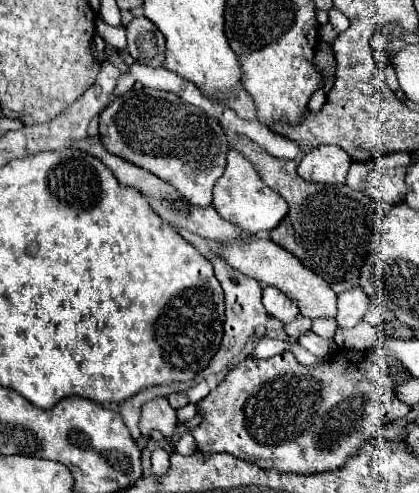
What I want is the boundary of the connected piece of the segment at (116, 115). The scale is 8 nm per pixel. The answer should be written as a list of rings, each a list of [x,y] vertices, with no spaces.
[[[131,89],[109,103],[99,115],[99,137],[109,153],[167,181],[191,205],[211,205],[213,185],[225,171],[229,141],[219,121],[201,107],[183,103],[175,93]]]

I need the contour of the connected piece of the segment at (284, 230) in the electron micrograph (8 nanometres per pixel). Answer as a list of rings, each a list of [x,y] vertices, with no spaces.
[[[237,135],[233,147],[241,149],[243,155],[255,163],[263,181],[289,203],[289,213],[271,231],[271,241],[293,253],[305,267],[315,271],[327,283],[349,281],[351,285],[357,285],[359,271],[367,259],[367,247],[371,247],[375,239],[373,223],[379,219],[377,203],[365,191],[353,191],[347,185],[325,187],[321,183],[305,183],[297,175],[295,161],[271,157],[247,137]]]

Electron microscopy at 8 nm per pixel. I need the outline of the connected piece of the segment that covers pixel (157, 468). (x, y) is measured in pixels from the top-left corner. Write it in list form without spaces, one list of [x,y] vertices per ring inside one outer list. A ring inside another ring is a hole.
[[[155,449],[151,457],[151,473],[161,477],[169,469],[169,453],[165,449]]]

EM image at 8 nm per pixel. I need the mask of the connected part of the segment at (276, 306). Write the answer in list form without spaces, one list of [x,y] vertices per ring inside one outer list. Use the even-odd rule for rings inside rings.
[[[265,287],[263,291],[263,305],[267,313],[283,323],[291,323],[299,315],[299,307],[287,295],[277,291],[277,287]]]

